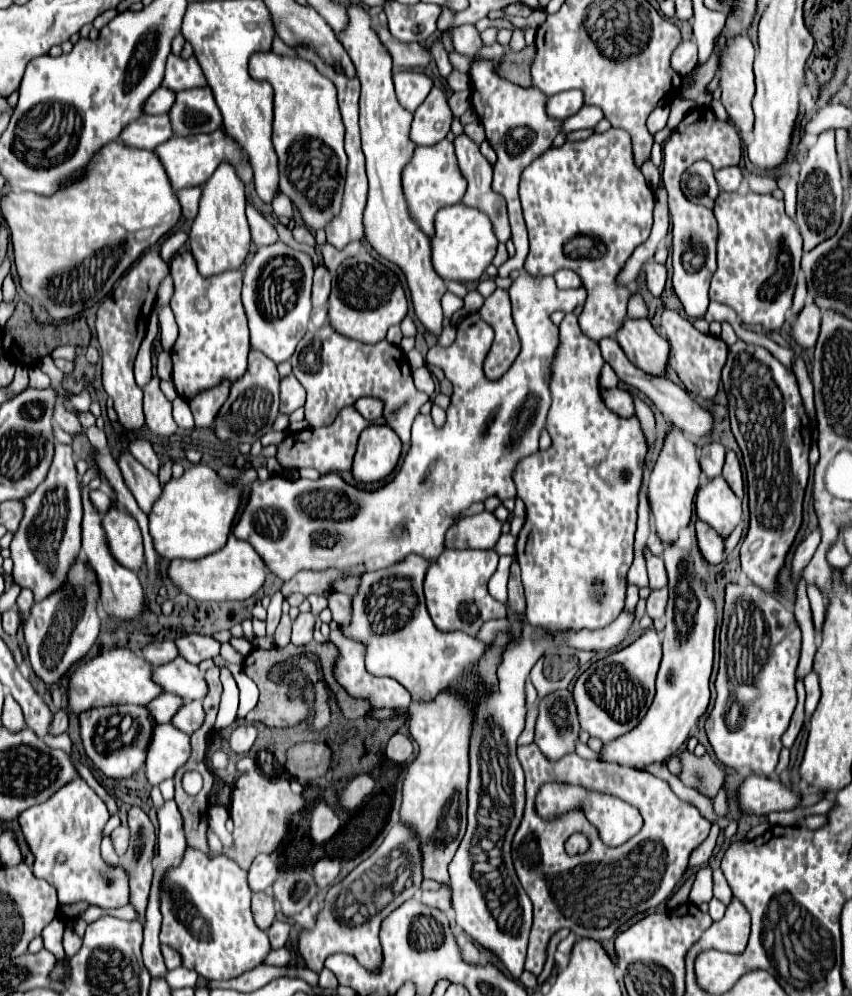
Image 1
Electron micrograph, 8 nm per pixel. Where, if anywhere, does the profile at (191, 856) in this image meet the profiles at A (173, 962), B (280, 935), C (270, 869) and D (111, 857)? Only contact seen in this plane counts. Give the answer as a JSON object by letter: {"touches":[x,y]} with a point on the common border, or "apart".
{"A":{"touches":[175,950]},"B":{"touches":[269,940]},"C":{"touches":[248,883]},"D":"apart"}

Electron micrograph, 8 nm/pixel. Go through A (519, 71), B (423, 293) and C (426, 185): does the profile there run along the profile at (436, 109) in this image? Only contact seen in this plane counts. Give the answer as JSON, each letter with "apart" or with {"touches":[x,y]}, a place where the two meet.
{"A":"apart","B":{"touches":[409,131]},"C":{"touches":[431,144]}}

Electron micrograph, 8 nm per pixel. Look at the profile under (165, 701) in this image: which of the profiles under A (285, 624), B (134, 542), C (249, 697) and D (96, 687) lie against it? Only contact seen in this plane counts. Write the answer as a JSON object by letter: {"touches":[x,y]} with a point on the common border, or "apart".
{"A":"apart","B":"apart","C":"apart","D":{"touches":[154,699]}}

